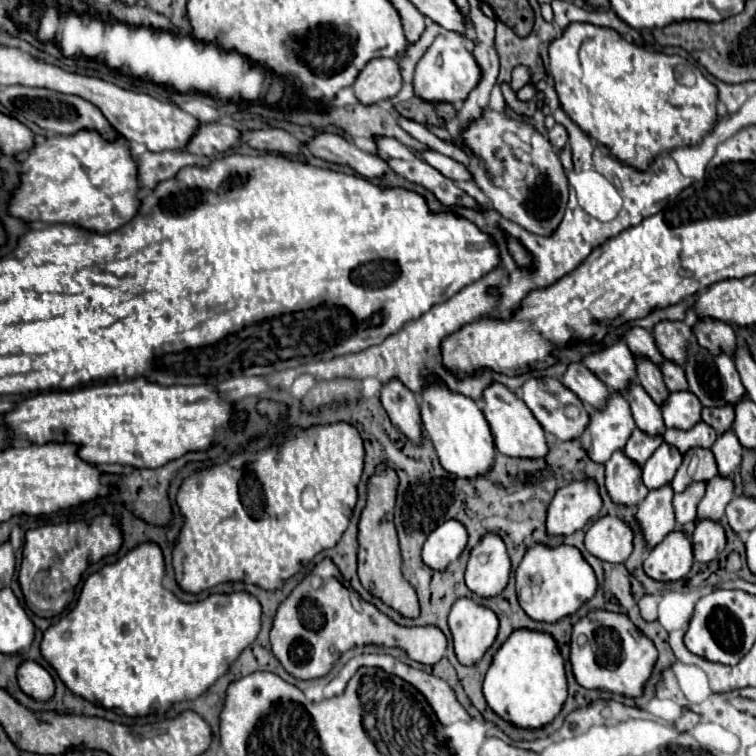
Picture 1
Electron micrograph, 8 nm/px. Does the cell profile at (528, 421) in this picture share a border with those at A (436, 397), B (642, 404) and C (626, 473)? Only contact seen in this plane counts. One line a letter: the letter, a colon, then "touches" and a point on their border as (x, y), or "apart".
A: touches (488, 425)
B: apart
C: apart

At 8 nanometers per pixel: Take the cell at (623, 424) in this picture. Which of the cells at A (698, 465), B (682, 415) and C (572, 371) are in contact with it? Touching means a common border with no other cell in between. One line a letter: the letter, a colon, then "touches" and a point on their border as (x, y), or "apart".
A: apart
B: apart
C: touches (603, 404)

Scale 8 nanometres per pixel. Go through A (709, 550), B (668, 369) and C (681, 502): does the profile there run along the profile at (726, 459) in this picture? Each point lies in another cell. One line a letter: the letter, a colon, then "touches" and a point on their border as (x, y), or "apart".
A: apart
B: apart
C: apart

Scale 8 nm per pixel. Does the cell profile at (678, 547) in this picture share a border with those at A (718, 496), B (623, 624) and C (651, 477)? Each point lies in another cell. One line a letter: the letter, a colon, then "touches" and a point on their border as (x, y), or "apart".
A: apart
B: apart
C: apart

